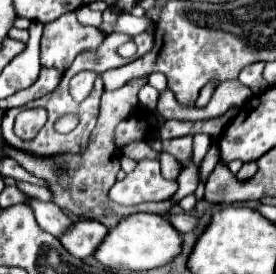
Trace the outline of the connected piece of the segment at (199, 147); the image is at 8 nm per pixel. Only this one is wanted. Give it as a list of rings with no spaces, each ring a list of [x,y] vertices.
[[[196,134],[196,136],[194,136],[194,162],[196,162],[196,164],[202,162],[204,154],[208,152],[208,148],[210,148],[210,136],[206,136],[206,134]]]

